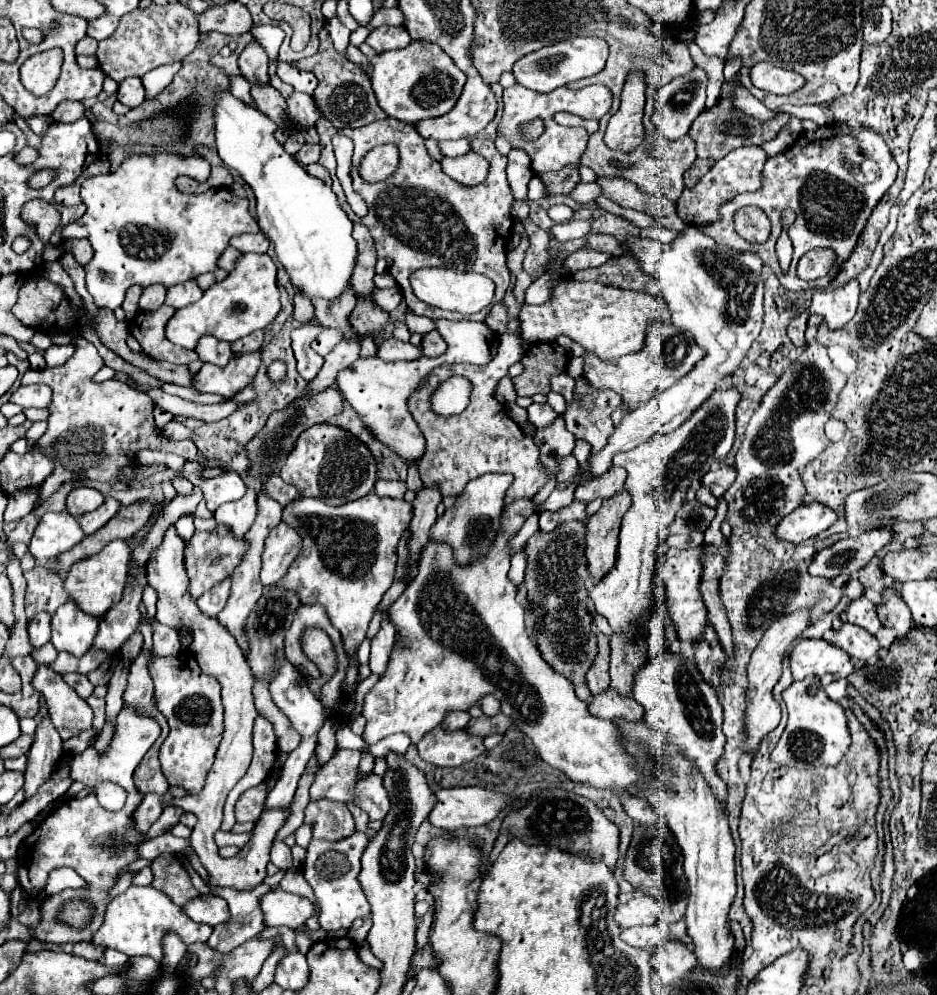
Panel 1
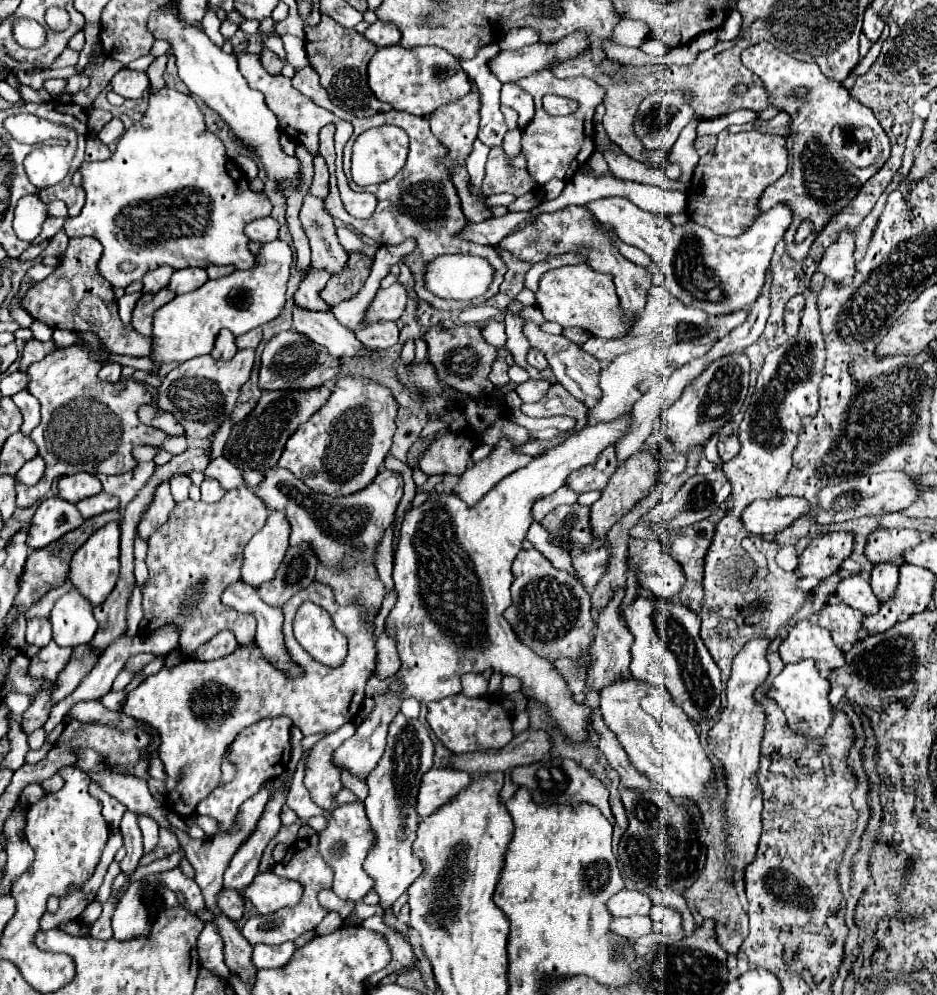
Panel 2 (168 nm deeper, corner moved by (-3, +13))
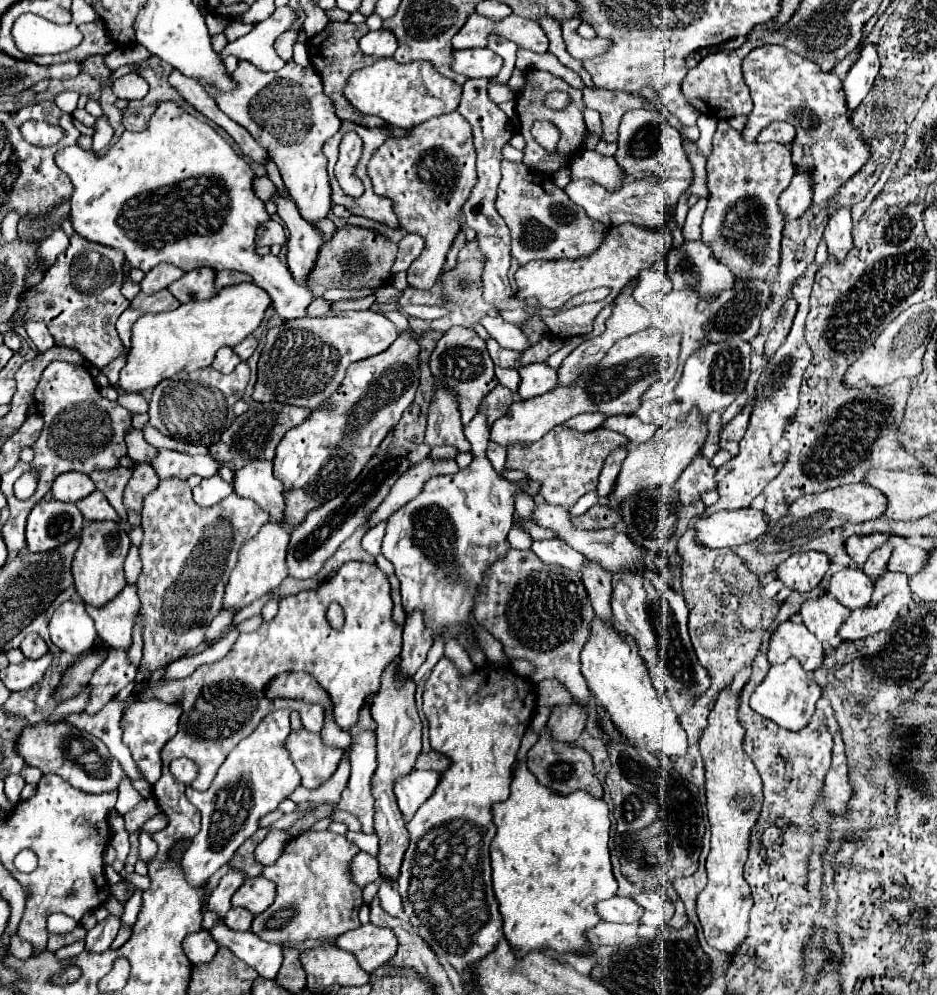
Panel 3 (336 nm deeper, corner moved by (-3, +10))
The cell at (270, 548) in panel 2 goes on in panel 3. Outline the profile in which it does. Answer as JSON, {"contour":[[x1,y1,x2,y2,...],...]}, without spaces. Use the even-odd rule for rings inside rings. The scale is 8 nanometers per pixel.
{"contour":[[269,521,259,529,259,533,243,545,239,553,239,561,229,577,229,585,225,587,225,597,223,597,223,609,243,609,257,597,267,595,279,583,285,579,285,553,287,553,287,543,289,543,289,531,281,527,277,521]]}

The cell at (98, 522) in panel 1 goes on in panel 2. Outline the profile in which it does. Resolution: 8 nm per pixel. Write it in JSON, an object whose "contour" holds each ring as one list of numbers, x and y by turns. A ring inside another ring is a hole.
{"contour":[[99,492,97,496,89,496,81,502,77,502,77,510,81,512,81,516,87,520,87,518,93,518,97,514,103,514,103,512,109,512,109,510,115,510,119,508,119,498,107,494,107,492]]}

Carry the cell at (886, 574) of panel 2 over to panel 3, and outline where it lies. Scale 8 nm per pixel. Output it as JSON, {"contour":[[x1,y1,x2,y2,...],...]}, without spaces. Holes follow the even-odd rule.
{"contour":[[885,543,881,549,875,549,865,567,863,567,863,573,871,579,871,581,877,581,881,579,885,573,887,573,887,563,889,563,889,557,891,557,891,551,893,551,893,545,891,543]]}

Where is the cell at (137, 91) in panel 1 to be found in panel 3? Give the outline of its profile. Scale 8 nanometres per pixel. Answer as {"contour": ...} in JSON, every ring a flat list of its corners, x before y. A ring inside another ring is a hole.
{"contour":[[129,73,129,75,121,77,121,79,117,79,111,89,119,99,131,101,131,99,143,99,147,95,147,91,149,91,149,85,139,73]]}

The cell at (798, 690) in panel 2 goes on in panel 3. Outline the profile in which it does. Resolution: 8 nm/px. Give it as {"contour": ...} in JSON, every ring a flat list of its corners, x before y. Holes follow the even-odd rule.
{"contour":[[789,659,783,665,771,667,765,681,751,695,751,707,759,715,775,721,779,727,785,727,789,731,801,731,811,721,815,713,815,703,821,695,823,695,821,687,813,679,809,679,809,675,801,669,801,663,797,659]]}

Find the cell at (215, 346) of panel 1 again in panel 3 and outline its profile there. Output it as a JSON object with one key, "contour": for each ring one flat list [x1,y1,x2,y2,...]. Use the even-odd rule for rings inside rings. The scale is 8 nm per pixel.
{"contour":[[221,347,217,351,217,357,211,363,211,367,217,369,217,371,221,371,221,373,231,373,239,363,241,363,241,359,237,357,237,353,231,347]]}

